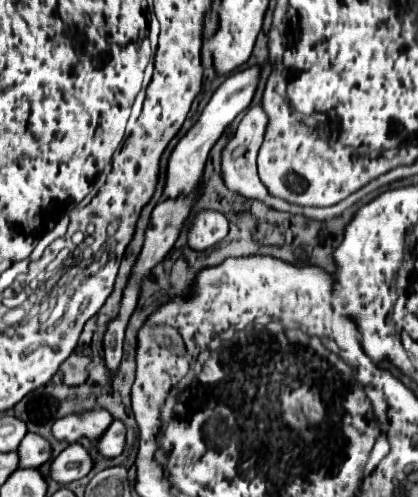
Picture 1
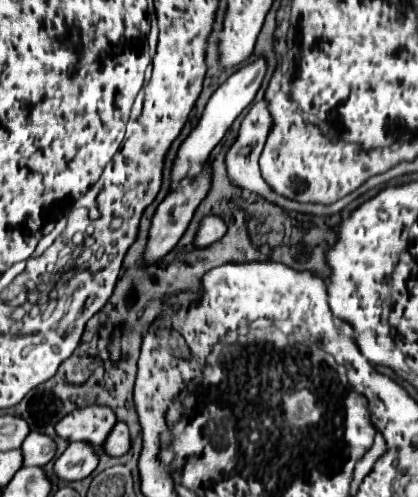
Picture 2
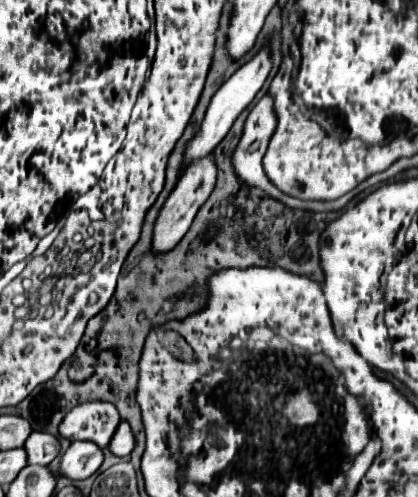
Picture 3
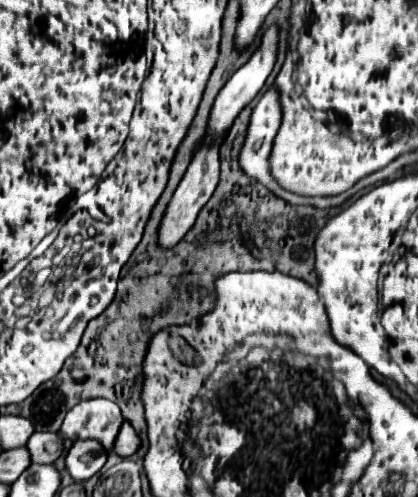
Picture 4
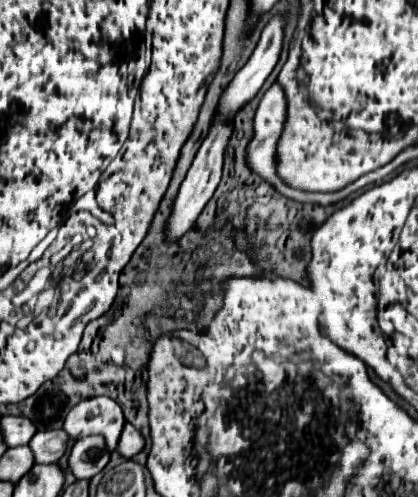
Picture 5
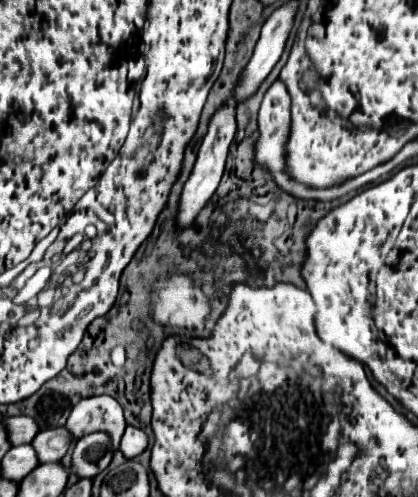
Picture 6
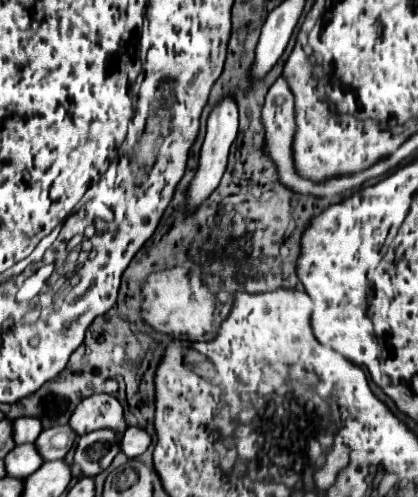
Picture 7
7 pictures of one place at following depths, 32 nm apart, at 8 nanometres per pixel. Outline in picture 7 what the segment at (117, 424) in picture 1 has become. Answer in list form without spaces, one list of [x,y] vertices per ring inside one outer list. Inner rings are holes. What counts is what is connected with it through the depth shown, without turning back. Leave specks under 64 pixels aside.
[[[130,426],[124,434],[124,440],[122,440],[122,452],[128,456],[128,458],[136,458],[140,454],[144,454],[150,446],[152,438],[148,432],[144,432],[142,428],[136,428],[136,426]]]

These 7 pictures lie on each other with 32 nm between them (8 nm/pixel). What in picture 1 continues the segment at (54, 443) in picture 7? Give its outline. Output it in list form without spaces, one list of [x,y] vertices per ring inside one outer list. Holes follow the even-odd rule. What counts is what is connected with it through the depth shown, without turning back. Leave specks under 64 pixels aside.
[[[28,432],[18,448],[18,454],[20,454],[20,468],[38,468],[50,460],[52,448],[46,438]]]

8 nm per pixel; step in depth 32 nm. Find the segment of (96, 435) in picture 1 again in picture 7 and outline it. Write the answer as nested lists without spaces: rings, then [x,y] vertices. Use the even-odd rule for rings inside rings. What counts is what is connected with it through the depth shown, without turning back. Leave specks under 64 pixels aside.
[[[92,394],[84,398],[76,406],[70,424],[78,436],[84,436],[96,428],[122,430],[126,426],[122,404],[110,394]]]

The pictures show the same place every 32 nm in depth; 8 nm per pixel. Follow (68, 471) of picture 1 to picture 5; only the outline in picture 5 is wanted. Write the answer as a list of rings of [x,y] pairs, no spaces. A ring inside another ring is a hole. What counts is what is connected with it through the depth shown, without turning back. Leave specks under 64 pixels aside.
[[[86,436],[80,438],[72,452],[70,452],[70,470],[72,474],[82,480],[90,480],[92,476],[96,476],[100,470],[104,470],[104,466],[110,460],[110,450],[104,444],[102,436]]]

